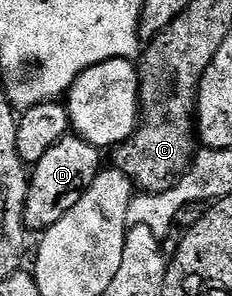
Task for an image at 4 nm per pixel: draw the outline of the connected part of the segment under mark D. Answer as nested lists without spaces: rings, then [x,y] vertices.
[[[67,136],[57,142],[39,162],[33,163],[32,173],[26,187],[26,228],[27,231],[44,232],[56,220],[64,220],[76,204],[92,188],[96,176],[102,173],[103,151],[88,140],[77,136]]]

